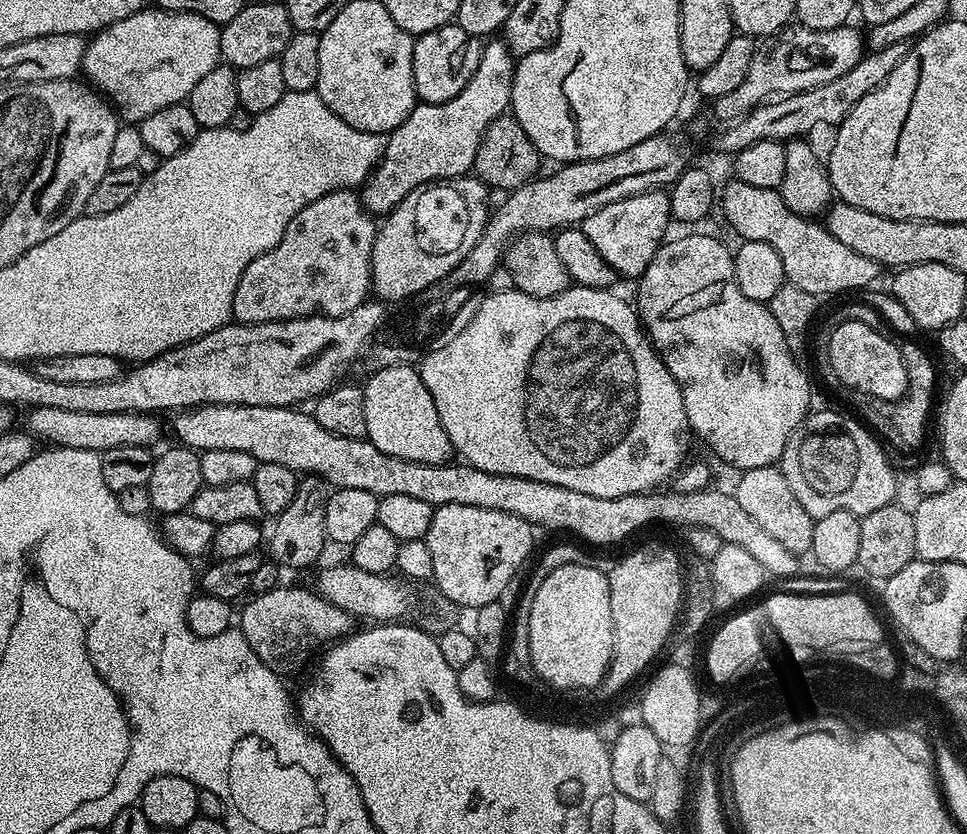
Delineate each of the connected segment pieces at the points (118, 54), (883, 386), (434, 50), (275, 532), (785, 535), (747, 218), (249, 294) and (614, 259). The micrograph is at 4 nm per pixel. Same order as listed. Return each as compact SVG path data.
M149 6L138 14L130 14L130 18L122 18L95 33L88 40L82 72L83 75L88 75L87 83L99 89L125 121L139 122L150 118L154 110L185 103L190 90L198 86L198 81L221 63L220 29L221 25L198 14L167 12Z
M856 320L842 321L830 334L829 362L837 381L856 392L873 396L873 401L901 400L908 389L906 362L900 353L900 344L883 331L871 329Z
M455 22L415 37L412 69L417 97L426 104L441 104L457 96L470 82L474 70L478 70L481 47L481 37L466 34Z
M305 475L301 479L298 490L291 500L290 506L282 510L279 516L275 517L272 528L272 537L267 537L266 548L271 563L279 564L281 569L308 568L324 552L326 545L326 502L330 485L321 476Z
M779 467L749 468L739 473L740 481L734 487L734 495L738 506L763 526L773 538L782 542L791 552L808 554L812 551L814 542L814 526L816 521L810 514L806 514L802 502L794 498L794 490L790 490L790 482L780 473Z
M733 179L732 184L724 188L724 197L719 197L718 204L724 207L724 216L728 224L740 235L741 241L764 240L782 258L782 270L787 283L806 290L806 294L823 298L836 296L839 292L856 292L859 288L868 288L882 273L881 265L870 258L862 258L850 246L838 242L823 223L807 216L794 214L790 206L781 198L775 188L750 186L750 182Z
M337 190L310 202L286 226L286 234L266 254L254 258L238 282L233 317L241 324L265 324L271 320L296 320L300 316L341 316L354 310L372 292L372 251L378 227L373 213L352 190Z
M653 190L634 194L630 198L622 198L618 202L610 202L610 206L602 206L602 210L594 210L582 221L586 238L602 258L616 271L617 277L632 276L638 278L650 266L654 254L665 239L668 224L672 220L670 198L664 190Z

